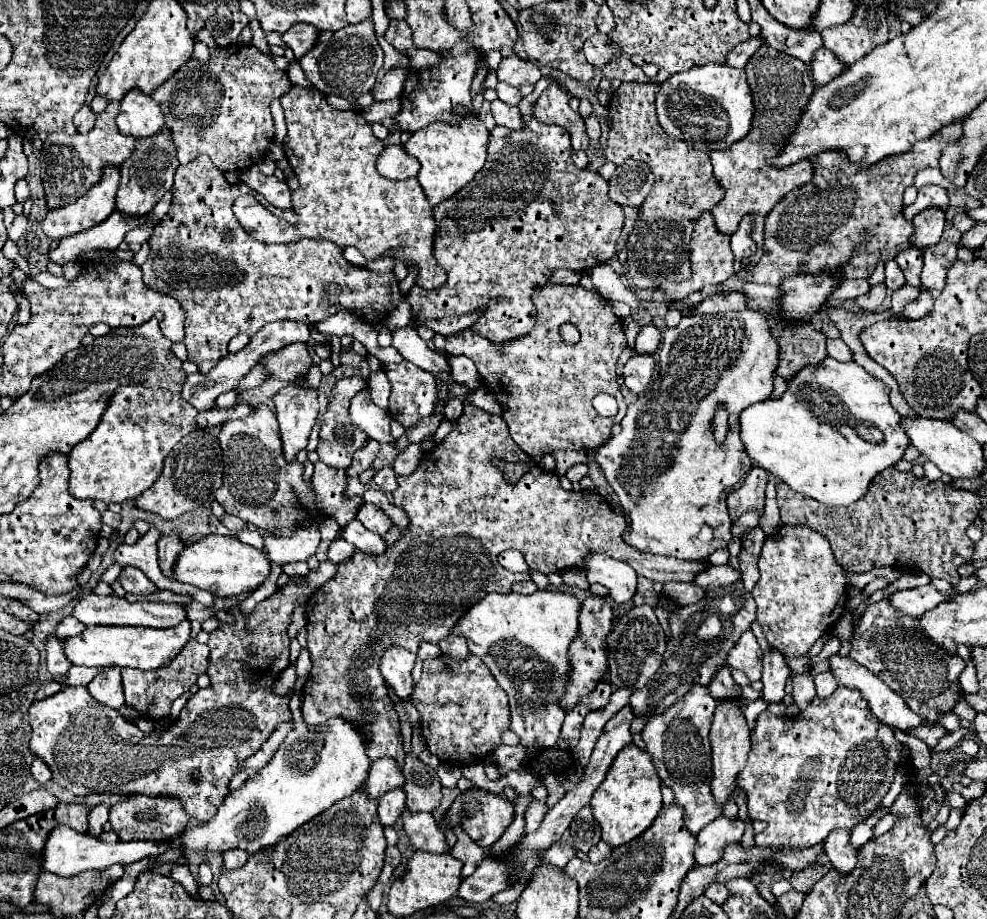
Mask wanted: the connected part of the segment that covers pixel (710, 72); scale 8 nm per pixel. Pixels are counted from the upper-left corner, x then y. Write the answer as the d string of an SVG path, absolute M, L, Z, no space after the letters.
M717 63L697 65L689 71L673 73L659 85L655 105L659 125L665 133L707 153L727 149L733 141L743 139L753 117L753 97L745 71Z

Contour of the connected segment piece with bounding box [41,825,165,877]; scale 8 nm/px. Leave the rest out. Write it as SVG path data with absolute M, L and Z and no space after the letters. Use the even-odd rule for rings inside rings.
M57 825L57 829L53 829L45 841L45 849L43 849L43 871L61 875L61 877L75 877L83 871L91 871L91 869L107 869L109 865L115 863L135 863L143 857L153 857L153 855L161 855L165 851L165 847L157 847L149 841L131 841L131 843L101 843L97 841L95 835L91 833L77 833L75 829L69 829L69 825Z

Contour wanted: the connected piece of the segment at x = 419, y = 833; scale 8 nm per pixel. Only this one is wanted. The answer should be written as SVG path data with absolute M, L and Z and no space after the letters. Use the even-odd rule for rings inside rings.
M405 811L401 819L403 819L403 829L409 835L409 841L417 851L451 853L451 845L447 843L443 831L437 827L431 813Z

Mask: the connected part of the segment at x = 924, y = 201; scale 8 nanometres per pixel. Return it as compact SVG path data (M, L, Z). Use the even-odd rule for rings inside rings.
M925 185L919 189L917 201L913 205L909 205L907 209L903 209L903 215L907 221L913 221L913 217L921 211L925 211L927 207L939 207L939 209L947 209L949 205L949 197L947 191L939 185Z

